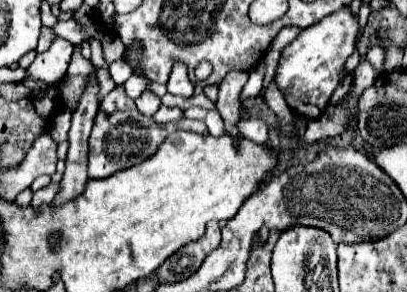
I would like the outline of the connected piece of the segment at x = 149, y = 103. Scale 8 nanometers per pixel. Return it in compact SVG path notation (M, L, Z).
M145 92L141 98L135 100L135 106L137 106L137 110L139 110L141 114L145 114L145 116L153 116L153 114L157 112L157 108L161 106L161 102L159 102L159 98L153 96L151 92Z

